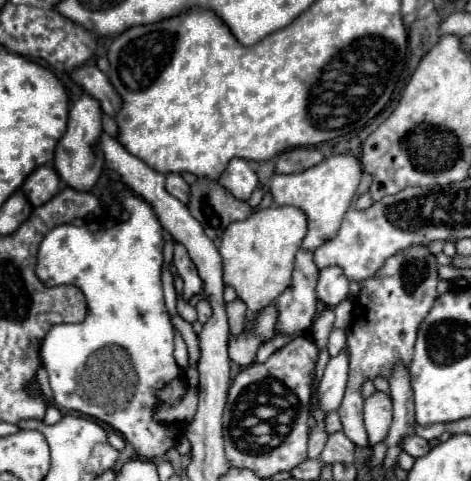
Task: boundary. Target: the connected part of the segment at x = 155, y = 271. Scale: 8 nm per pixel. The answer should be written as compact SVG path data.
M129 189L119 193L119 201L129 213L127 221L95 221L83 227L73 223L51 229L37 255L37 277L43 283L73 281L87 299L87 317L83 323L53 325L41 345L41 359L49 375L53 399L59 409L77 411L111 425L117 433L133 445L135 455L147 461L155 461L167 455L175 447L182 433L182 423L163 423L153 415L161 405L177 405L185 395L185 379L181 367L173 359L175 329L169 319L161 289L161 265L163 265L163 227L157 221L153 207L131 193Z

